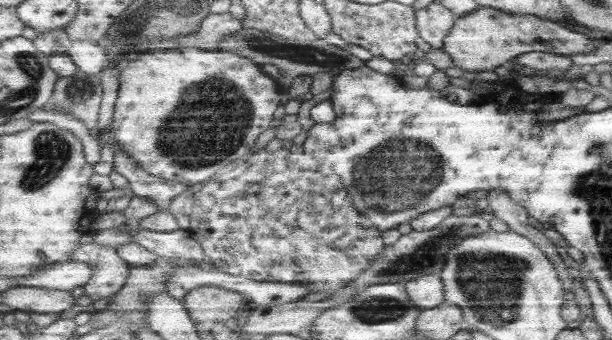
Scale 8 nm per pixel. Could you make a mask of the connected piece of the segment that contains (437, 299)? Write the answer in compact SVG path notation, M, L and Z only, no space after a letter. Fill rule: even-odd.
M424 275L416 280L406 283L408 296L412 299L412 304L420 308L422 313L439 307L445 302L445 288L441 276Z

